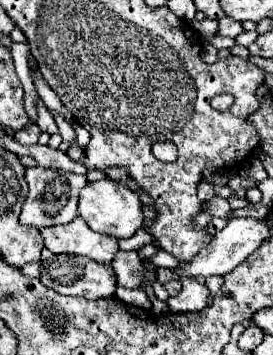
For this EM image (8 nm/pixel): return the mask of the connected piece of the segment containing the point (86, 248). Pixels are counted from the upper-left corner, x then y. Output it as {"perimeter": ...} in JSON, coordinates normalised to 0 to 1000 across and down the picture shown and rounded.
{"perimeter":[[[289,608],[238,637],[158,642],[150,665],[194,715],[289,715],[363,744],[399,744],[436,704],[421,670],[341,654]]]}

